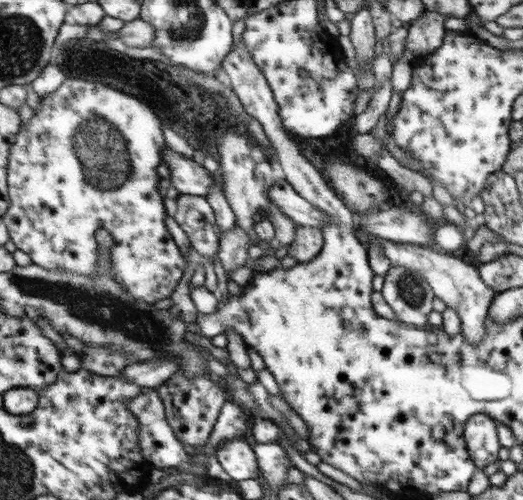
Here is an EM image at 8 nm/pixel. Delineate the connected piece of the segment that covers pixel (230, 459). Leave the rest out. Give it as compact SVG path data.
M244 439L228 442L220 446L217 457L235 482L258 479L258 470L261 469L253 443L248 443Z

